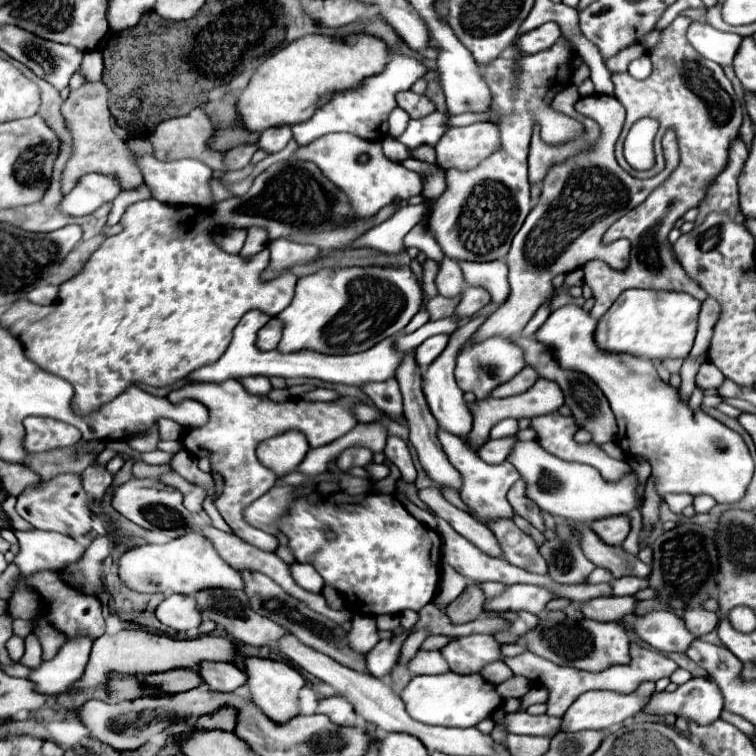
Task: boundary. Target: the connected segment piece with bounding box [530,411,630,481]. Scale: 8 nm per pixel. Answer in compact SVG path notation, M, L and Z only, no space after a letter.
M556 411L556 413L548 413L548 415L544 415L544 417L534 417L532 423L530 423L530 427L536 431L536 441L538 441L548 453L554 453L556 457L566 461L592 465L592 467L596 467L596 469L598 469L606 479L610 479L610 481L618 479L620 473L624 473L626 469L630 469L628 463L616 461L616 459L608 457L596 443L576 443L576 441L574 441L574 433L576 433L580 427L576 425L576 419L574 419L572 415L566 417L566 415L560 415L558 411Z

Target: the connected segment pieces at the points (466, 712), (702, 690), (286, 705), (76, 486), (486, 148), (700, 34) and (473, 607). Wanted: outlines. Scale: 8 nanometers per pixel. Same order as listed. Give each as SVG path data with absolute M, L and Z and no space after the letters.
M454 671L442 675L416 675L400 693L408 715L420 723L444 727L474 727L488 719L500 707L496 685L488 683L480 673L460 675Z
M692 677L674 693L668 691L652 693L642 711L650 715L674 713L676 717L684 717L698 725L710 725L716 719L720 719L722 693L714 681Z
M244 657L244 673L248 675L246 687L250 691L250 699L264 711L272 721L284 723L298 715L298 691L304 685L304 679L298 671L294 671L286 661L272 661L262 657Z
M62 473L48 481L42 481L40 485L32 485L32 489L24 489L24 493L20 493L18 497L16 511L36 529L58 531L70 537L92 533L92 521L96 517L92 511L92 497L84 491L82 477L76 473Z
M474 123L449 129L436 145L436 163L444 170L468 171L500 149L496 125Z
M692 23L688 29L688 41L694 45L694 49L718 65L732 65L740 39L742 37L736 33L722 33L704 23Z
M468 585L464 593L446 607L446 611L454 625L462 625L474 621L482 613L482 603L484 603L484 593L476 585Z

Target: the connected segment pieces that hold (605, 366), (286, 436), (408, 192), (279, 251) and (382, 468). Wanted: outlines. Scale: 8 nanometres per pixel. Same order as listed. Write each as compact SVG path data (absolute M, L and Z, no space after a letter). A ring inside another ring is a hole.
M564 305L550 313L534 339L552 349L562 369L584 373L596 381L618 421L616 443L626 455L642 455L650 461L660 495L688 493L710 495L716 503L740 501L754 475L754 461L742 435L704 411L690 411L688 405L682 405L678 391L658 377L652 361L600 351L594 345L594 329L596 319L588 311L578 305Z
M290 429L288 433L280 433L276 437L270 437L268 441L262 441L256 453L262 465L266 465L278 477L282 477L296 469L296 465L304 459L308 449L308 439L300 431Z
M328 133L324 137L318 137L316 141L312 141L312 145L298 147L292 157L302 159L302 161L312 161L314 165L318 165L318 169L324 173L324 177L328 177L328 181L338 185L338 189L348 197L354 219L374 217L382 207L394 203L396 199L404 201L412 195L420 195L420 191L422 191L422 177L418 173L404 169L400 163L390 161L382 153L380 141L364 141L364 139L352 137L348 133ZM360 153L368 155L366 163L356 161L356 157Z
M277 239L268 244L270 251L270 269L264 273L266 279L276 277L278 271L288 269L296 263L310 263L312 261L312 253L318 253L316 245L300 245L300 243L292 243L288 239Z
M373 462L365 467L365 469L369 474L370 480L372 481L381 480L387 477L390 473L390 468L385 464L376 464Z

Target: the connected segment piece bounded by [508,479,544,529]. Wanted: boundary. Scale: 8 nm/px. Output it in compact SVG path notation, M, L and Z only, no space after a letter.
M518 479L512 489L508 491L508 501L512 505L512 509L516 511L516 515L524 517L526 521L530 521L536 529L544 529L544 521L542 521L542 511L536 509L536 505L532 505L532 501L526 497L526 485L522 479Z

